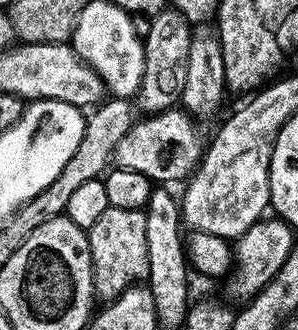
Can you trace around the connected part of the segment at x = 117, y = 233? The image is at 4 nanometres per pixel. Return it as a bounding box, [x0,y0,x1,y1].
[87,208,148,301]

